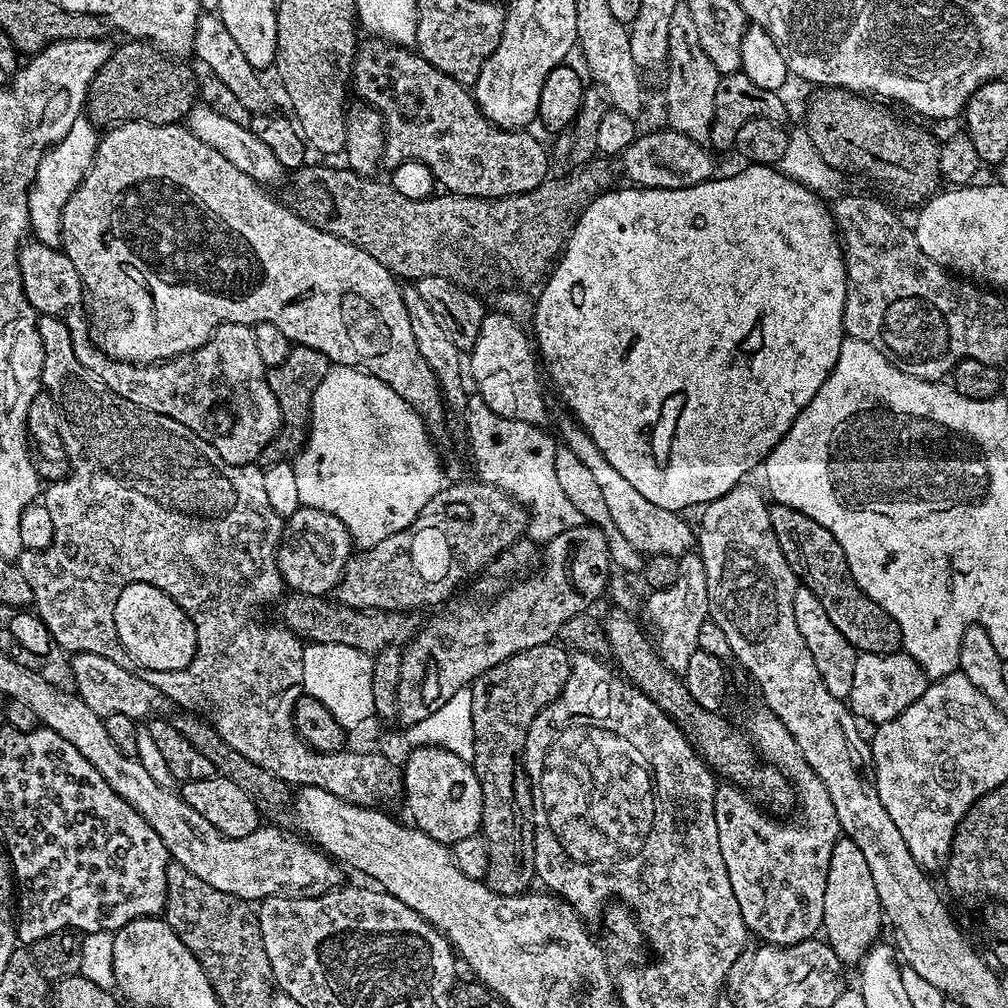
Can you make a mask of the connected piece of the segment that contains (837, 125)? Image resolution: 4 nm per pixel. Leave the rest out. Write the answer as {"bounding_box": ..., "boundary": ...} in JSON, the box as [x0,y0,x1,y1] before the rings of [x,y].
{"bounding_box":[804,86,942,205],"boundary":[[[820,86],[808,100],[808,113],[804,120],[810,142],[816,147],[816,153],[824,163],[837,173],[853,172],[856,176],[865,176],[873,180],[880,188],[893,192],[900,200],[909,200],[919,205],[936,195],[942,184],[940,175],[940,147],[935,138],[924,128],[915,128],[912,124],[903,124],[896,116],[891,116],[875,99],[859,92],[850,92],[847,88]]]}

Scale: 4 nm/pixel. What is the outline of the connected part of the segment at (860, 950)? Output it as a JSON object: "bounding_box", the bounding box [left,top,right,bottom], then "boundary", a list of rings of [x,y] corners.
{"bounding_box":[822,848,884,966],"boundary":[[[853,848],[833,849],[823,903],[822,930],[826,942],[838,954],[840,961],[845,965],[854,966],[860,963],[865,954],[877,943],[881,937],[879,936],[881,926],[884,926],[881,899],[878,898],[874,876],[863,853]]]}

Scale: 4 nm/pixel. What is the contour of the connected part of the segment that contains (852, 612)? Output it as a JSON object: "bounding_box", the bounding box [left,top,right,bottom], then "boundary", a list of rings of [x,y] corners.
{"bounding_box":[768,503,901,655],"boundary":[[[773,503],[768,513],[782,552],[786,554],[786,562],[792,564],[803,587],[809,588],[818,602],[822,602],[822,610],[826,610],[830,622],[834,622],[838,634],[842,634],[842,638],[846,638],[857,653],[890,655],[901,651],[898,622],[856,584],[846,554],[842,546],[838,546],[838,538],[834,538],[826,526],[818,526],[814,518],[794,510],[788,504]]]}

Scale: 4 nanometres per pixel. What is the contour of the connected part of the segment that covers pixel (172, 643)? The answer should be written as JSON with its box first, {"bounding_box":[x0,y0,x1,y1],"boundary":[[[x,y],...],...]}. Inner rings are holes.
{"bounding_box":[114,584,196,674],"boundary":[[[153,584],[126,585],[115,603],[114,620],[117,641],[141,669],[171,674],[191,667],[196,656],[196,627],[170,596]]]}

